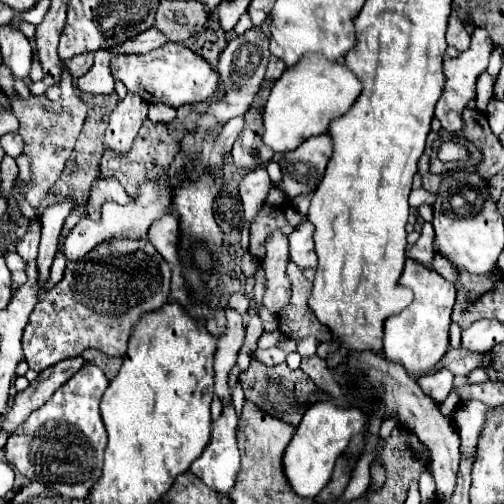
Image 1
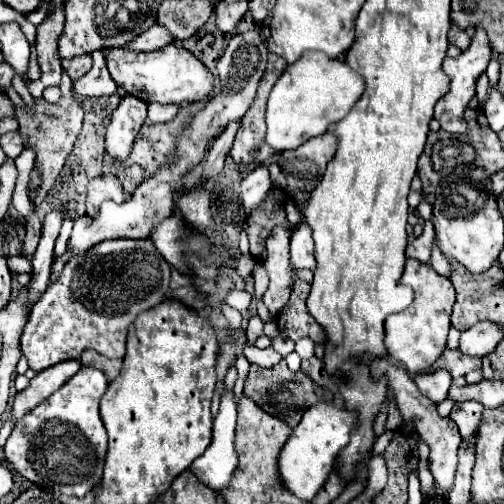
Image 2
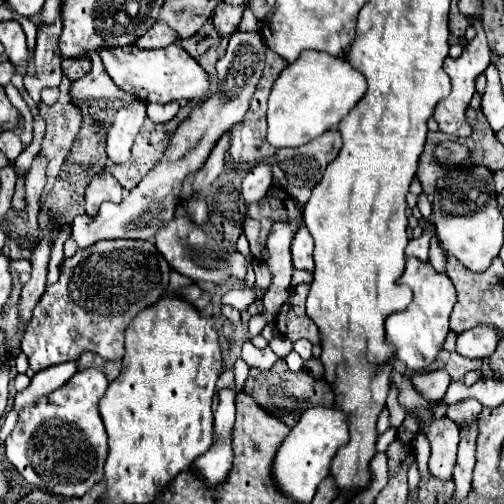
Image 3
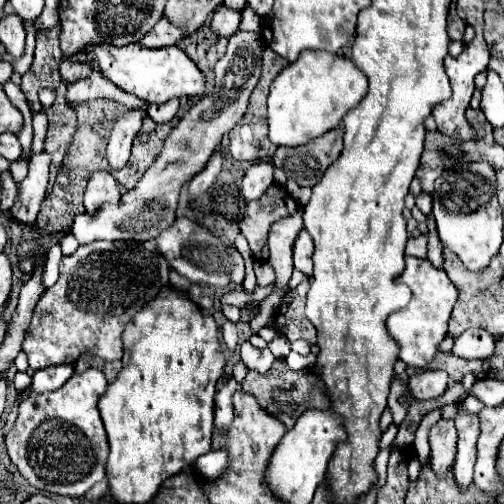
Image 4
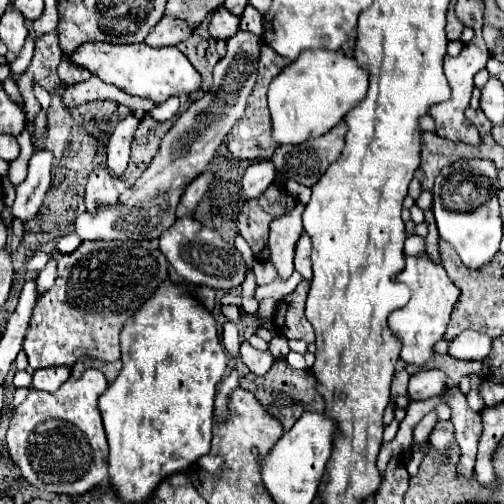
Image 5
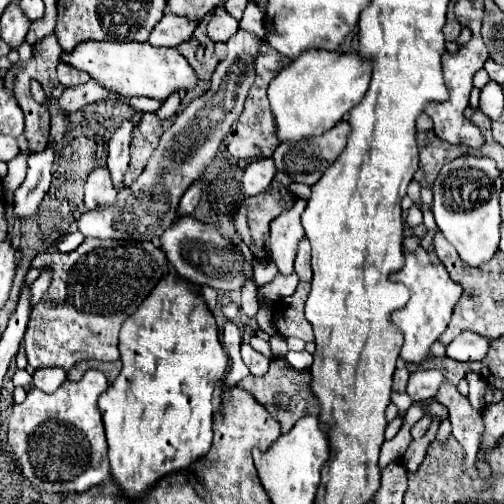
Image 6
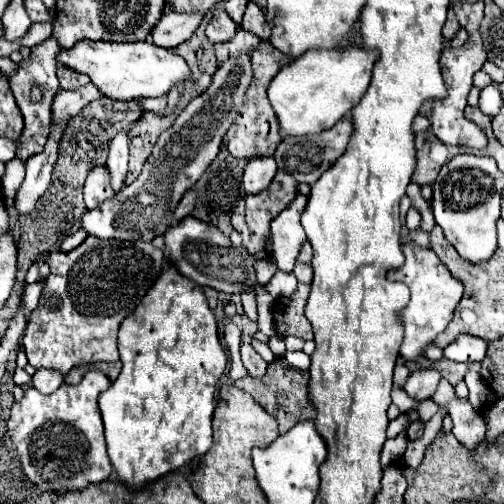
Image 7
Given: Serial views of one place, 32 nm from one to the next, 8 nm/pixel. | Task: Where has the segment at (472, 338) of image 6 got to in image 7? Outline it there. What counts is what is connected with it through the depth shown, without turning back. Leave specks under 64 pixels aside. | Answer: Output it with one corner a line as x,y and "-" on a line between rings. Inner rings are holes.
458,336
450,346
444,348
444,358
452,362
480,362
486,352
486,342
476,336

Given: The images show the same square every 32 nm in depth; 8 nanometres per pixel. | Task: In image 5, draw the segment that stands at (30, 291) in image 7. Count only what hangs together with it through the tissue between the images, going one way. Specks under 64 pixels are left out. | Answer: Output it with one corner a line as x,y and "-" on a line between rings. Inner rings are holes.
50,260
48,264
46,264
46,268
40,272
40,276
38,276
38,280
36,280
36,288
38,288
38,298
54,284
54,280
56,280
56,262
54,260

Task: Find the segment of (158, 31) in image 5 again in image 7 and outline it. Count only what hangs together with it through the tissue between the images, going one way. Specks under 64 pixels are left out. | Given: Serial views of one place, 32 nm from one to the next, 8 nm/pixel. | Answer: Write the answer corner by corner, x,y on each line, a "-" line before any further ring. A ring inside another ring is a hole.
172,10
166,12
152,30
152,44
164,48
176,48
194,34
202,18
204,18
202,12
190,12
190,14

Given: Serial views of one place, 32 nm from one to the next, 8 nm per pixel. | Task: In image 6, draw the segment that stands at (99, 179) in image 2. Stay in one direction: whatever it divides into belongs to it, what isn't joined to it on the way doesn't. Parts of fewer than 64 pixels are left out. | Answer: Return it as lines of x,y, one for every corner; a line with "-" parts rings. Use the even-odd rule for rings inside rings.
94,168
88,174
86,186
84,186
84,202
86,208
96,208
100,204
110,204
116,200
118,190
112,186
110,172
106,168

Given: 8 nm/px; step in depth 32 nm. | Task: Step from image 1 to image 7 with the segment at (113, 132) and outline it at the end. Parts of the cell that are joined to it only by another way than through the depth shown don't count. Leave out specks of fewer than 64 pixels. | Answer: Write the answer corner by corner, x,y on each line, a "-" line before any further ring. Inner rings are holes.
128,130
118,132
118,136
112,138
106,166
112,176
112,190
120,192
128,172

